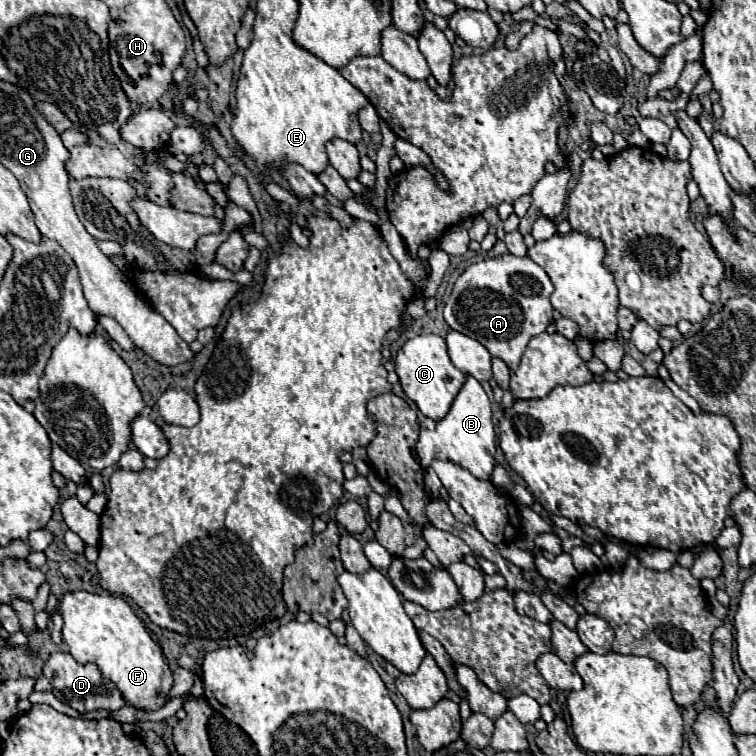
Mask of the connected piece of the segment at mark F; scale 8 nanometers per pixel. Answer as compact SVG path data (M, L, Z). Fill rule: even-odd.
M88 591L66 593L58 611L64 619L62 639L68 645L70 655L82 665L98 665L102 677L120 689L124 701L140 711L156 711L170 701L172 671L160 645L152 639L124 597L96 595Z

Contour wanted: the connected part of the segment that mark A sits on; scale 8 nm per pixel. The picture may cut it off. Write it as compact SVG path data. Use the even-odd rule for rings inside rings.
M506 253L466 267L456 279L444 305L444 319L450 329L476 339L492 353L492 357L502 359L512 371L516 371L528 341L534 335L544 333L554 321L554 309L550 305L552 291L554 285L540 265L530 257Z

